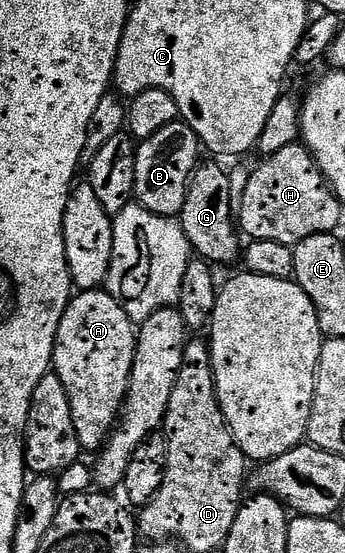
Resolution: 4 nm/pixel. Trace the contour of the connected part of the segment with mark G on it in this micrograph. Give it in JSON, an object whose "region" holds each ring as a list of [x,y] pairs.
{"region":[[[205,163],[198,165],[189,181],[183,210],[178,213],[177,218],[184,230],[184,236],[188,238],[190,249],[200,259],[214,266],[231,264],[240,259],[243,242],[236,223],[231,222],[231,182],[219,165]]]}

